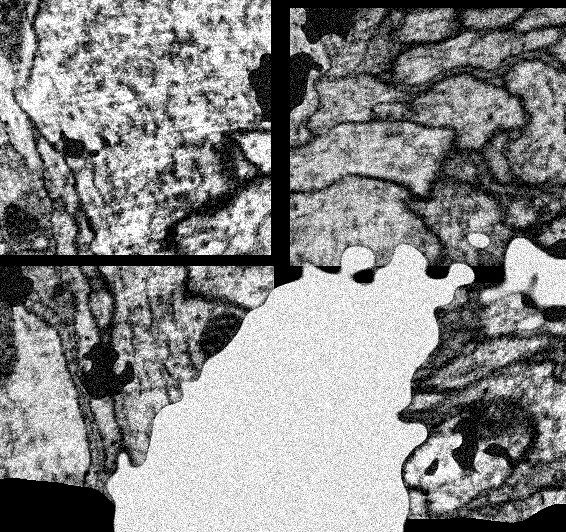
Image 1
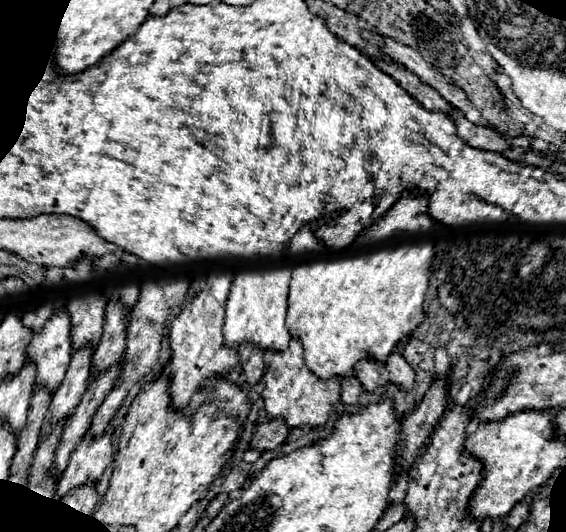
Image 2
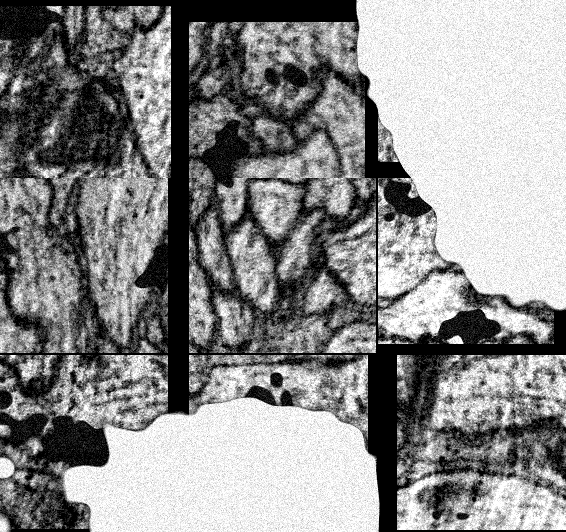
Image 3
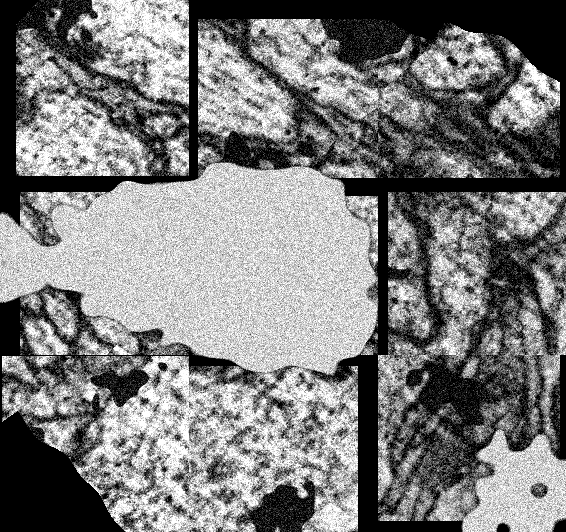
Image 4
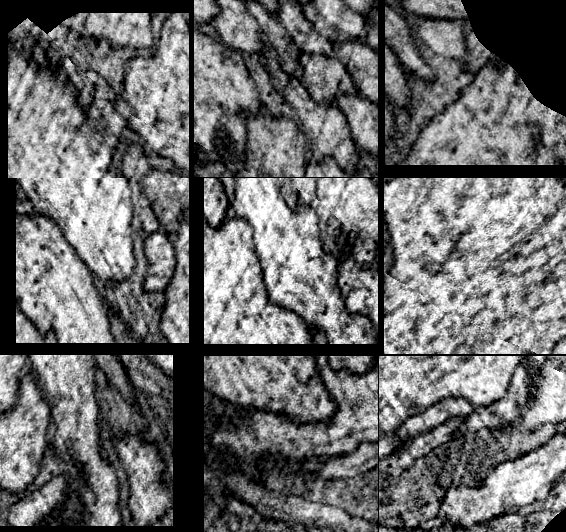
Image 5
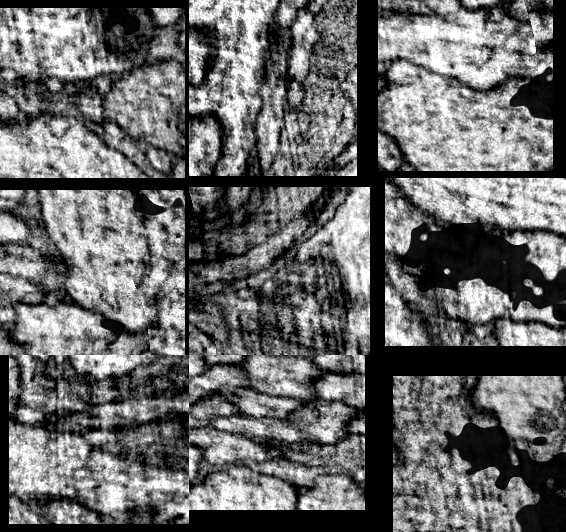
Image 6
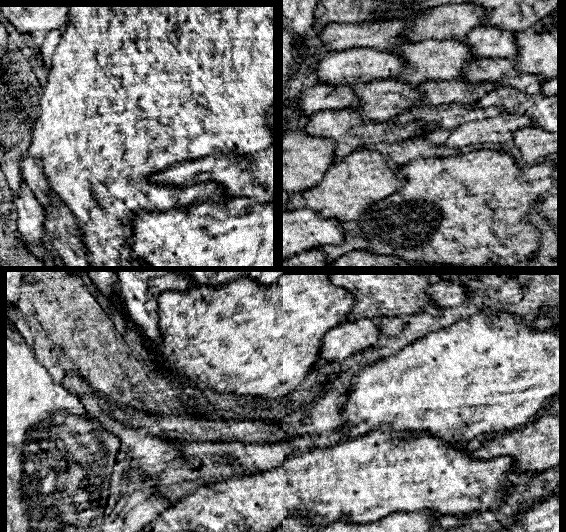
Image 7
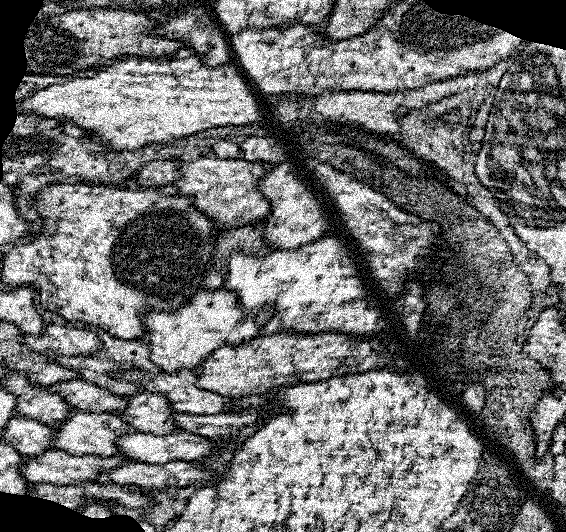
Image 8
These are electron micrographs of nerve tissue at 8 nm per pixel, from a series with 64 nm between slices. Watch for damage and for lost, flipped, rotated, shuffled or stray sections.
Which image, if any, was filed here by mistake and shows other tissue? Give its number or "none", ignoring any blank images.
none

